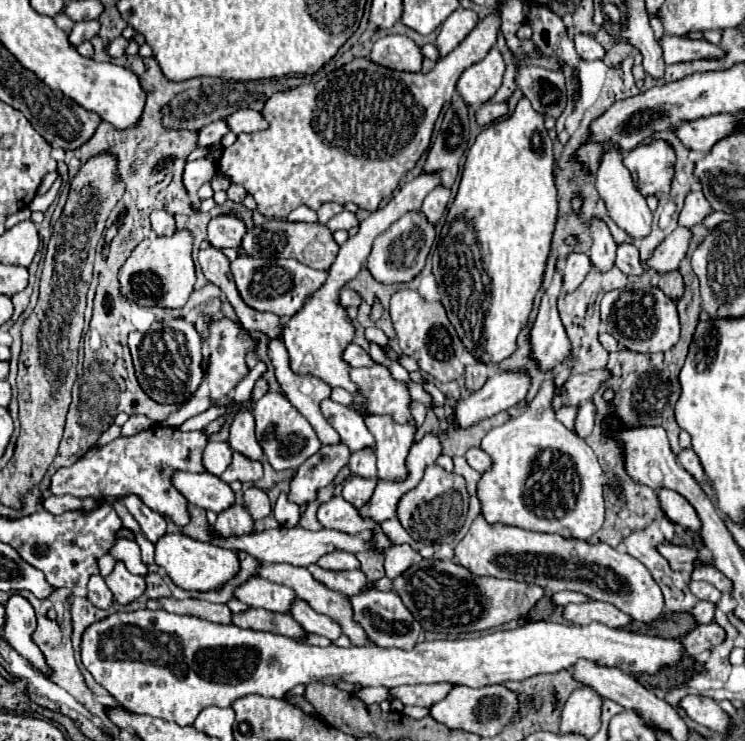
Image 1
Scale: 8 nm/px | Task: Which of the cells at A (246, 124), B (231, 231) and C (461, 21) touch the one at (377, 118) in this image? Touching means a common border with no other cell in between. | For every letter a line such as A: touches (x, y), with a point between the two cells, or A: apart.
A: touches (257, 130)
B: apart
C: touches (460, 41)

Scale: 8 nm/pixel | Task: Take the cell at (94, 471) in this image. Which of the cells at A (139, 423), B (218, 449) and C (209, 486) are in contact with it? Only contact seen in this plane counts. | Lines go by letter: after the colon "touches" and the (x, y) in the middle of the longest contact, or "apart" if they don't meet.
A: touches (136, 433)
B: touches (201, 456)
C: touches (174, 485)

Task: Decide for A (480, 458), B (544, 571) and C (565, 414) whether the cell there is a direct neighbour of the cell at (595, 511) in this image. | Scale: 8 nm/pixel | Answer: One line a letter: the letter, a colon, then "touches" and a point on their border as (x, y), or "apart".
A: touches (489, 459)
B: touches (531, 530)
C: touches (562, 422)

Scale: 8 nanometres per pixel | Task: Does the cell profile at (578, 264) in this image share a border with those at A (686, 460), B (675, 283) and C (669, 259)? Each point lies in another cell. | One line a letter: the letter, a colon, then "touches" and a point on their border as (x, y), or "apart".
A: apart
B: apart
C: apart

